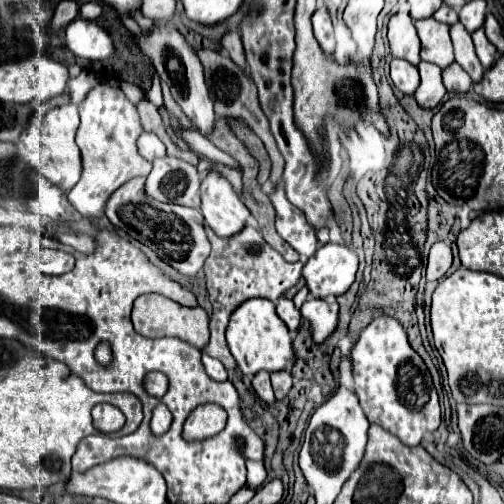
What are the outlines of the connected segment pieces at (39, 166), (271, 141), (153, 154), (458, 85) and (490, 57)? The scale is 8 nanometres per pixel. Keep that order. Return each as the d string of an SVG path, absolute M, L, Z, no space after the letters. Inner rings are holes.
M65 104L59 108L53 108L45 114L43 126L37 128L27 128L21 136L23 146L27 148L27 160L35 170L39 170L49 182L59 186L61 190L69 192L81 178L83 166L81 166L81 154L75 144L75 132L79 126L79 116L77 116L77 106L75 104Z
M197 48L195 54L199 56L203 68L205 68L205 82L209 86L209 94L215 102L215 112L217 116L225 118L225 116L235 116L235 118L241 118L243 122L247 122L247 126L263 140L267 152L269 152L269 158L273 162L273 168L271 168L271 182L273 186L277 186L281 182L281 174L283 174L283 156L275 144L275 138L269 130L269 122L267 122L267 116L263 114L261 106L259 106L259 100L257 100L257 88L251 80L251 76L239 68L225 52L217 52L217 50L211 50L211 48Z
M143 132L139 136L137 144L139 144L139 154L149 162L153 162L155 158L163 158L165 156L165 144L151 132Z
M457 62L443 70L443 84L449 94L467 94L473 88L473 80Z
M479 28L479 30L473 34L473 42L475 42L475 50L477 50L477 56L479 56L481 64L483 64L483 68L491 68L493 62L497 60L497 56L499 56L499 52L497 52L497 48L487 40L483 28Z

